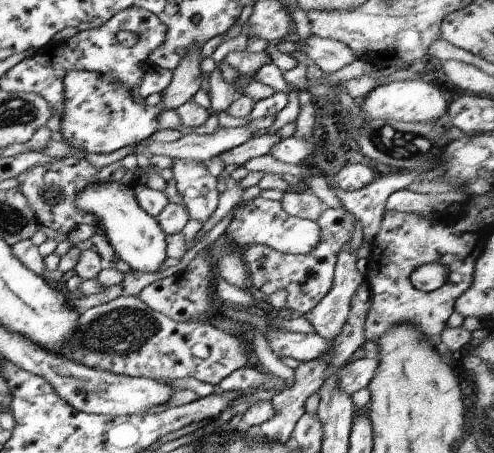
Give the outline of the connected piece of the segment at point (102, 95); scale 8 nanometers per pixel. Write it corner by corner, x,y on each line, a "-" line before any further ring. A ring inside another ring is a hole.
68,70
63,77
63,106
59,119
59,132
64,142
73,149
87,154
109,154
124,146
134,146
158,130
156,114
161,106
144,107
134,103
130,91
122,82
108,74
86,70

